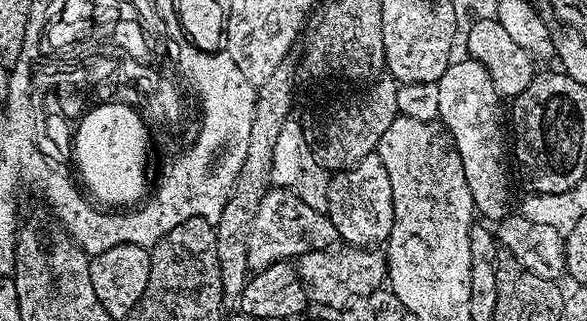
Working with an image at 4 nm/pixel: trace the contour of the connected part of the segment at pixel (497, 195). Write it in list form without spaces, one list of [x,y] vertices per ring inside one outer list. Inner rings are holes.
[[[463,57],[463,60],[452,62],[448,67],[447,72],[439,78],[440,87],[440,105],[439,116],[444,127],[446,127],[448,133],[453,137],[453,141],[457,145],[457,153],[461,153],[461,165],[465,165],[465,181],[469,181],[469,193],[473,193],[473,205],[476,212],[480,216],[483,215],[487,219],[492,221],[498,221],[500,219],[506,219],[508,215],[512,214],[513,207],[511,207],[511,175],[507,172],[507,159],[509,163],[509,151],[503,148],[503,131],[505,135],[505,127],[499,124],[499,102],[501,102],[501,96],[499,90],[493,85],[493,81],[489,77],[489,73],[484,69],[477,60],[470,57]]]

